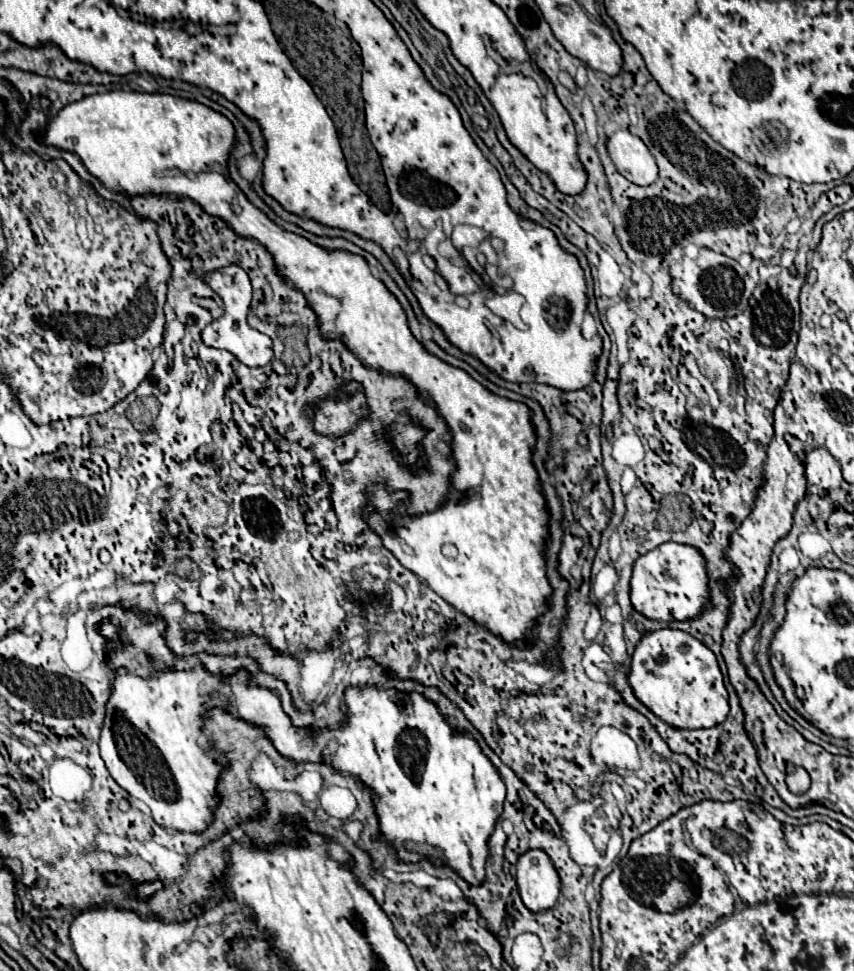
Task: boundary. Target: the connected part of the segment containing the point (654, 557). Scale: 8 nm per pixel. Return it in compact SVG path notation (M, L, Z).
M666 542L656 550L640 556L632 568L630 580L630 602L632 608L650 620L672 622L696 618L702 606L708 602L708 576L704 558L692 546Z

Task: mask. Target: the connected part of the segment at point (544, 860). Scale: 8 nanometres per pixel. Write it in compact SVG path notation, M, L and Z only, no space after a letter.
M526 850L518 858L516 882L522 902L532 912L548 910L558 902L560 878L544 850Z

